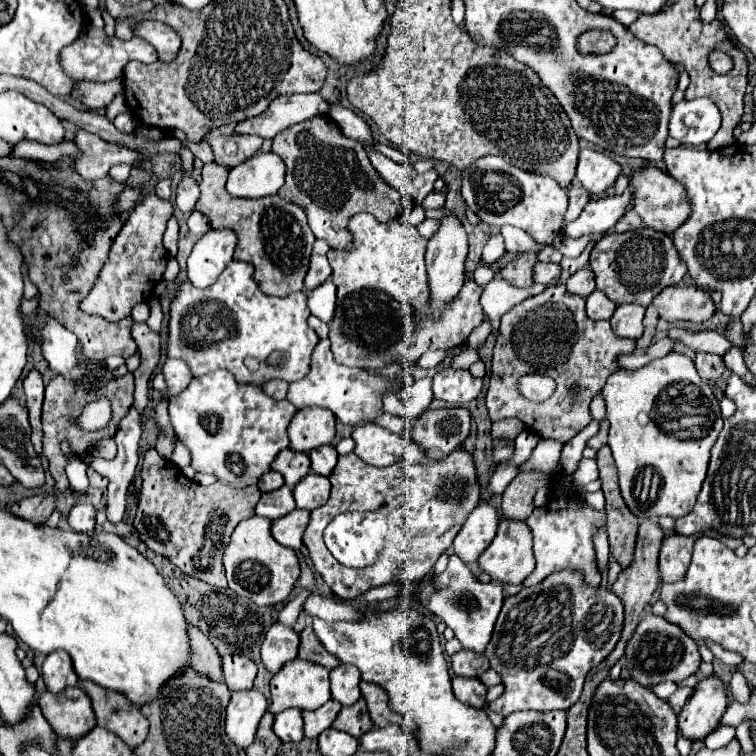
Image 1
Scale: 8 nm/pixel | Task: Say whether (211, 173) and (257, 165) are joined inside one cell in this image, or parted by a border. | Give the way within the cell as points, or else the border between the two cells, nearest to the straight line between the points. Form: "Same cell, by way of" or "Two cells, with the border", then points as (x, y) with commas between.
Two cells, with the border (229, 171), (225, 187), (228, 191), (228, 194), (231, 194), (236, 198), (258, 199), (263, 198), (264, 196), (271, 196), (277, 194)

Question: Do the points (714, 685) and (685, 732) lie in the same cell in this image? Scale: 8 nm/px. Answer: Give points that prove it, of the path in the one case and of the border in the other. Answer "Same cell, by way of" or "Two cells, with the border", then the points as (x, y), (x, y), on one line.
Same cell, by way of (693, 712)

